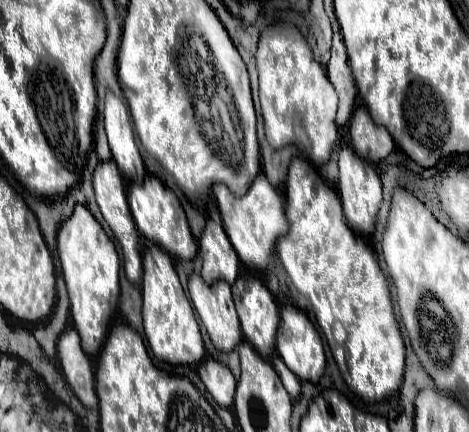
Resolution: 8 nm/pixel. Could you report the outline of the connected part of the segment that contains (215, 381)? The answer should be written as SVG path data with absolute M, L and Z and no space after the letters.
M206 358L198 366L198 374L200 374L200 380L204 382L206 390L212 394L212 398L220 406L230 408L234 402L234 390L236 390L236 380L234 380L230 368L214 358Z

